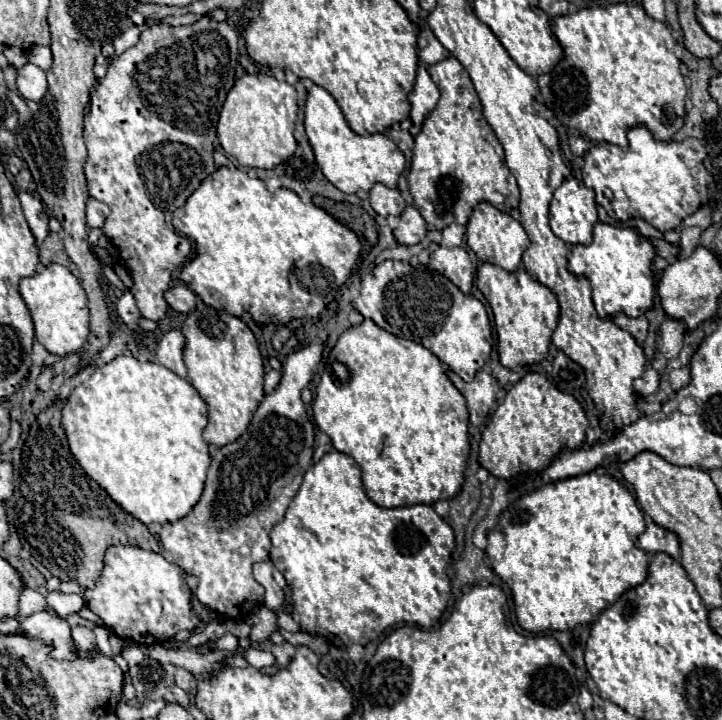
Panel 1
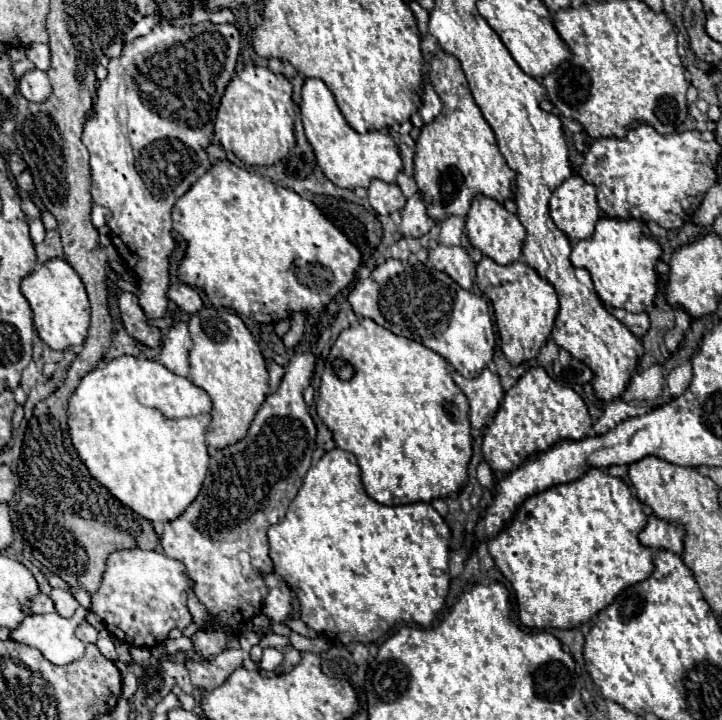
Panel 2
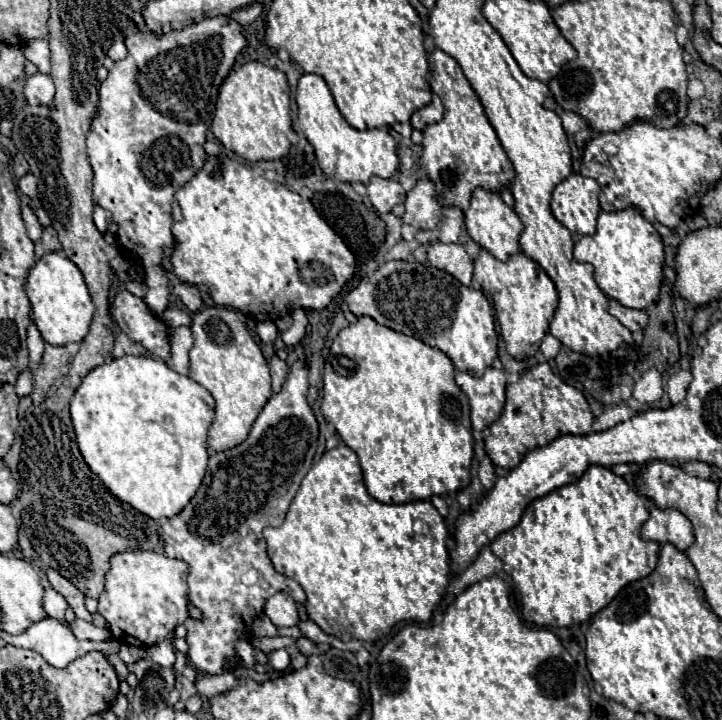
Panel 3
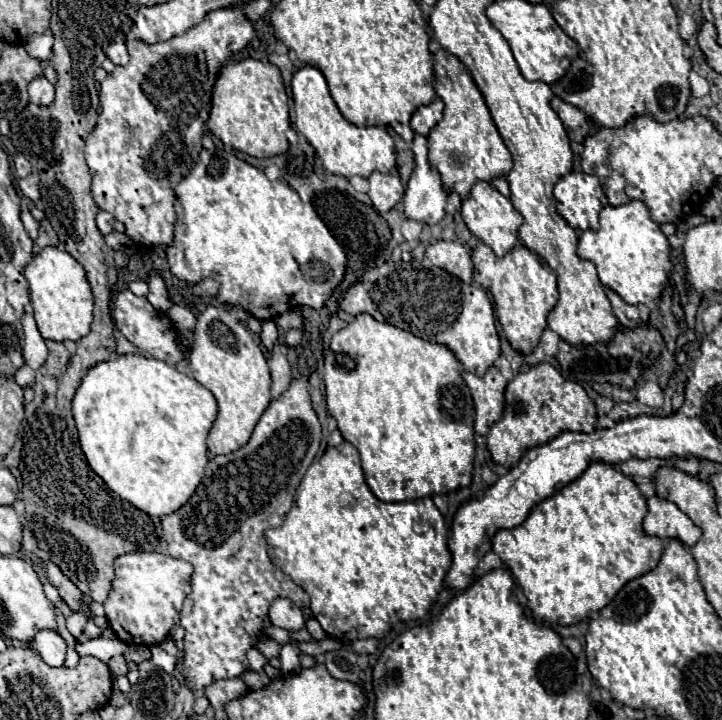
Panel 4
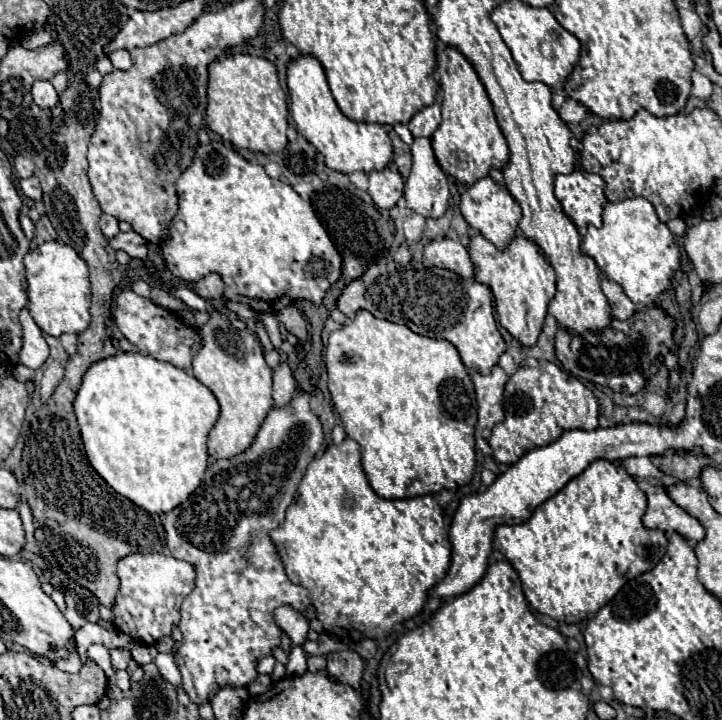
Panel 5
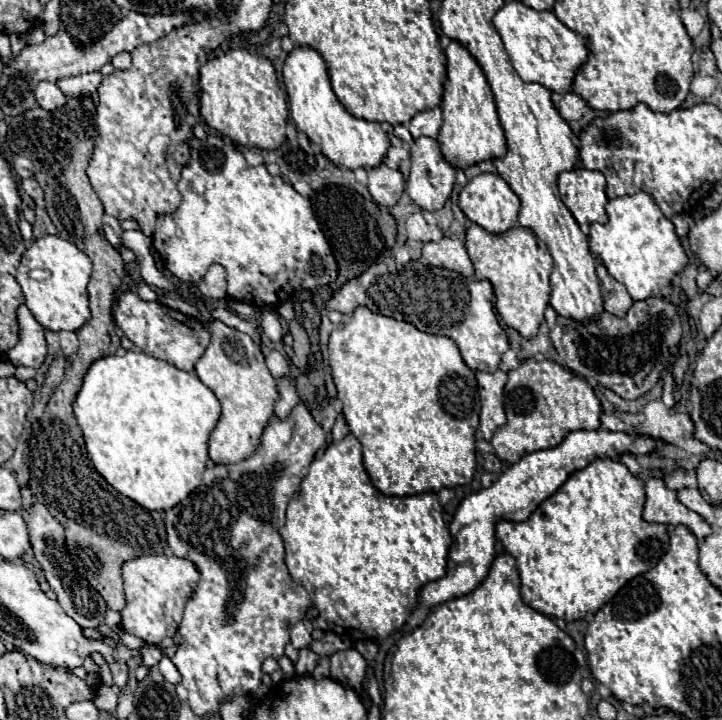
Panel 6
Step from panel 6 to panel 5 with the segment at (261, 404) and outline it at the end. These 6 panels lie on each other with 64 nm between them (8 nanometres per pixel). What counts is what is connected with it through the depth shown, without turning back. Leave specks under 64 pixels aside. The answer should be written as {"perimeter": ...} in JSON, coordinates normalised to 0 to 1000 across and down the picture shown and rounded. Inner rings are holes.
{"perimeter":[[[288,425],[288,436],[291,436],[288,447],[274,456],[274,464],[280,469],[280,481],[277,481],[274,492],[266,500],[266,511],[269,511],[269,522],[285,539],[294,542],[294,547],[299,550],[299,556],[305,561],[305,578],[302,578],[294,600],[288,606],[288,628],[296,636],[321,636],[321,633],[338,628],[349,617],[363,583],[368,581],[368,575],[380,564],[380,556],[377,556],[377,514],[366,500],[363,481],[360,481],[360,475],[357,475],[352,461],[324,456],[319,450],[316,439],[302,433],[302,431],[296,431],[294,425]]]}

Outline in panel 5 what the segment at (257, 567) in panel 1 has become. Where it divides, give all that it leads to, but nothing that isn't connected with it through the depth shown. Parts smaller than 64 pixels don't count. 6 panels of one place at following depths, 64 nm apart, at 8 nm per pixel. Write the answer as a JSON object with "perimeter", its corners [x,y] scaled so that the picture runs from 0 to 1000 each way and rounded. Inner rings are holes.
{"perimeter":[[[391,839],[380,847],[380,858],[382,858],[382,867],[402,883],[404,894],[410,897],[421,894],[424,881],[427,881],[427,861],[421,858],[418,850],[407,847],[399,839]]]}

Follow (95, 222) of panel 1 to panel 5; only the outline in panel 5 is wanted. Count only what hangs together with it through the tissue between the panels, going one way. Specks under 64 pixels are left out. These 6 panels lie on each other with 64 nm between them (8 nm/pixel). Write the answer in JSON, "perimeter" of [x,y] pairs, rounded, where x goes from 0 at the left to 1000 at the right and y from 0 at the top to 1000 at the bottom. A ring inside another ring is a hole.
{"perimeter":[[[141,297],[139,300],[139,317],[141,317],[147,331],[158,331],[166,322],[163,319],[163,306],[158,300],[152,300],[152,297]]]}

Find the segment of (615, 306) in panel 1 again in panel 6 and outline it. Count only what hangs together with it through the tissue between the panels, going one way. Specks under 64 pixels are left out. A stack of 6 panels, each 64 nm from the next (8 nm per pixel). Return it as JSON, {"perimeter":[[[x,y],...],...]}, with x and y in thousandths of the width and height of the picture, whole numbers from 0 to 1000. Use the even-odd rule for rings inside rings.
{"perimeter":[[[884,267],[875,272],[850,275],[839,283],[842,308],[817,314],[817,350],[839,369],[842,381],[867,397],[875,417],[895,417],[909,411],[917,400],[928,397],[931,386],[950,369],[953,358],[934,322],[934,314],[909,281],[895,269]]]}

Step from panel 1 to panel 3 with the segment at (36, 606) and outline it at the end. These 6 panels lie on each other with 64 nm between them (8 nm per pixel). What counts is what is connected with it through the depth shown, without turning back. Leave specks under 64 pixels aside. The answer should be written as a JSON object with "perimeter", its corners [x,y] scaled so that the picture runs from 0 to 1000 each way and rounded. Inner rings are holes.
{"perimeter":[[[72,817],[61,819],[58,836],[61,836],[58,844],[61,844],[61,850],[64,850],[66,856],[78,856],[78,858],[86,861],[89,847],[91,847],[91,833],[89,833],[78,819],[72,819]]]}

